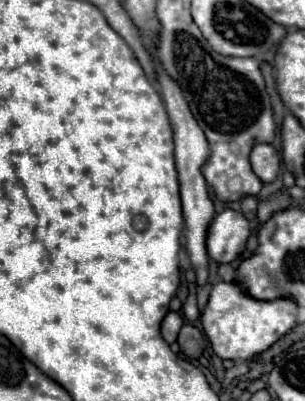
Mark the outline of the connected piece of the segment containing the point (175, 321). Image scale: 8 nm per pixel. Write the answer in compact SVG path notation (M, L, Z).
M169 312L161 322L161 336L167 344L173 344L183 326L183 316L179 312Z

